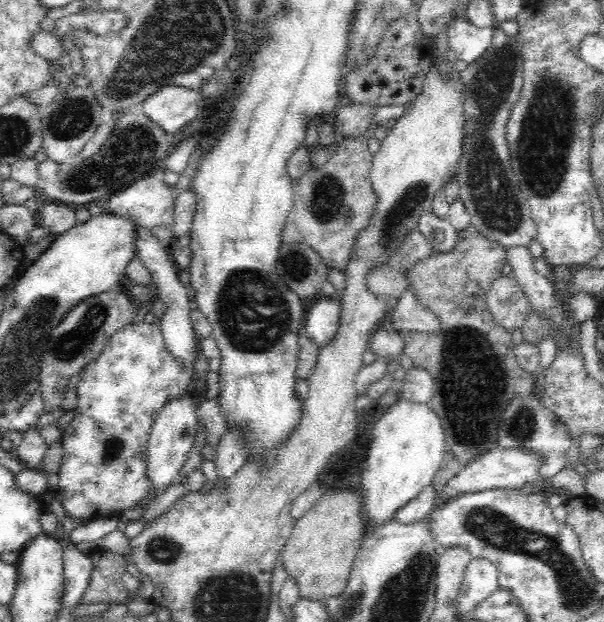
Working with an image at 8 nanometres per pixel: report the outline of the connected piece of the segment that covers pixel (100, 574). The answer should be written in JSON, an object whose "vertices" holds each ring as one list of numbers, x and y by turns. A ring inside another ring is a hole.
{"vertices":[[96,547,88,553,92,571,81,603,127,604,132,598,123,586,122,573,126,571,124,556]]}

